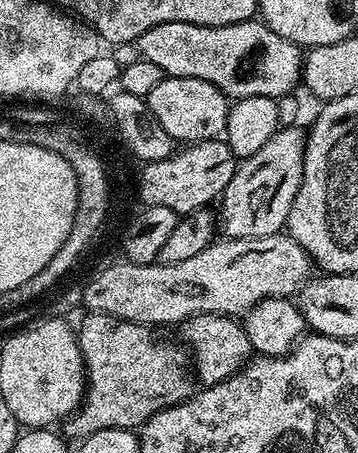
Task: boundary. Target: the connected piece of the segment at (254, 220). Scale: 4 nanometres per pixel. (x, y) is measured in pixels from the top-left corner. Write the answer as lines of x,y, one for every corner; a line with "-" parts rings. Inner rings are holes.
296,126
281,127
258,154
250,154
250,158
237,163
234,178
230,178
230,186
226,186
218,201
218,224
225,237
262,238
285,231
304,173
306,136
299,130

